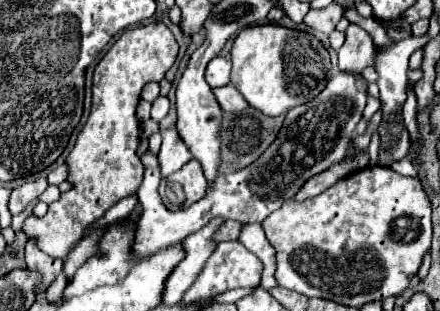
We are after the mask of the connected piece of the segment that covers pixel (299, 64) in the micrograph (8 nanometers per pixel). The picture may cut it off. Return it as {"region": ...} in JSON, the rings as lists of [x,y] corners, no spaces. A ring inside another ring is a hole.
{"region":[[[267,23],[247,27],[233,39],[231,85],[237,87],[251,107],[267,117],[277,117],[317,97],[329,81],[329,69],[331,61],[325,45],[303,31]]]}

